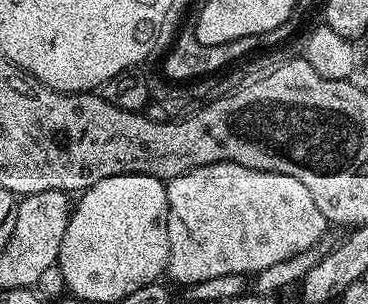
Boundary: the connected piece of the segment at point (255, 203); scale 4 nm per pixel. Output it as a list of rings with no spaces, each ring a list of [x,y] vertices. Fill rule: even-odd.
[[[217,162],[200,168],[192,168],[180,176],[169,179],[166,182],[166,191],[168,192],[168,240],[170,241],[166,268],[169,277],[172,276],[176,281],[183,282],[183,287],[186,288],[200,284],[204,280],[213,280],[216,276],[232,276],[233,274],[255,276],[262,269],[271,267],[272,264],[288,260],[289,257],[296,256],[306,249],[317,247],[328,229],[326,218],[312,200],[312,192],[308,192],[308,188],[304,188],[304,184],[300,184],[300,180],[296,180],[296,176],[284,176],[267,170],[253,170],[235,162]]]

